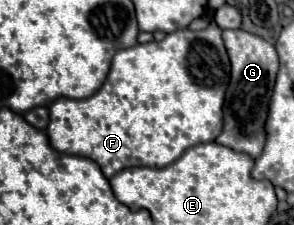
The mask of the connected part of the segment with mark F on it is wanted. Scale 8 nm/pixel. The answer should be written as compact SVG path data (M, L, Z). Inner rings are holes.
M210 18L208 28L200 32L176 30L164 40L136 44L114 54L110 74L102 88L90 98L58 98L50 104L48 138L54 150L94 160L106 178L130 166L164 168L178 160L182 152L200 142L212 142L222 128L222 106L230 82L230 60L222 42L222 30Z

